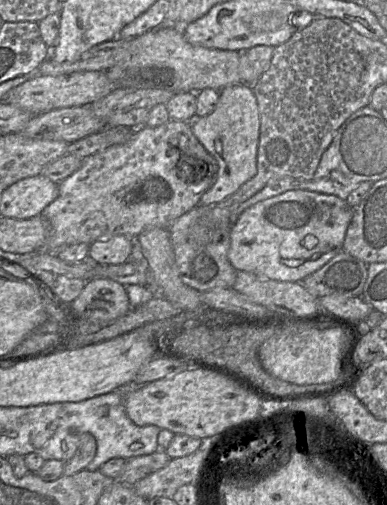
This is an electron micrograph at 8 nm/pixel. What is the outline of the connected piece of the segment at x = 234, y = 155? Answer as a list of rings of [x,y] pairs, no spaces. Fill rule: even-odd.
[[[239,83],[220,90],[215,110],[207,116],[194,118],[191,129],[218,163],[214,183],[201,197],[200,205],[210,206],[222,202],[256,175],[260,116],[251,86]]]

